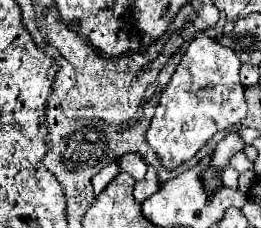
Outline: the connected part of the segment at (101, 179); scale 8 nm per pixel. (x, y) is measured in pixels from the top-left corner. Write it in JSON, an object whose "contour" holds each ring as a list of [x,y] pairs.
{"contour":[[[114,160],[114,162],[110,162],[104,170],[100,170],[94,178],[92,178],[92,186],[94,186],[94,192],[96,194],[100,194],[100,190],[116,176],[120,172],[120,166],[118,166],[118,160]]]}

